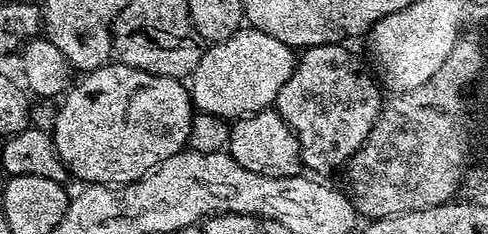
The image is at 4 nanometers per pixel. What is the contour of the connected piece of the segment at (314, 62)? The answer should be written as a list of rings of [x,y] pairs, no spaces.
[[[323,43],[299,52],[294,73],[290,73],[290,81],[282,85],[274,110],[296,134],[301,164],[317,176],[328,177],[324,175],[339,167],[340,170],[347,168],[351,158],[367,141],[379,117],[381,104],[382,88],[365,60],[360,60],[340,43]]]

